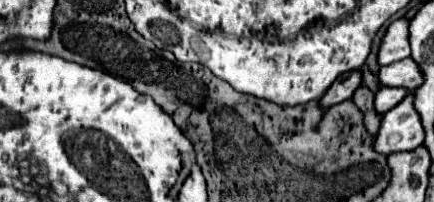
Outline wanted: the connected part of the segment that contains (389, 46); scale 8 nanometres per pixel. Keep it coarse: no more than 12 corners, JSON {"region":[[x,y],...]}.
{"region":[[407,18],[389,24],[379,50],[381,66],[411,54]]}

